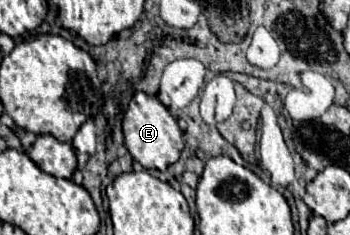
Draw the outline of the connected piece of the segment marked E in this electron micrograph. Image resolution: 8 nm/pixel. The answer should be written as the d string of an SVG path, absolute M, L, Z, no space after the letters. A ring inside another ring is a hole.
M136 92L128 102L126 114L122 118L122 130L128 152L146 170L166 170L170 164L174 164L180 158L180 152L184 148L182 130L176 118L156 96L148 96L146 92Z

